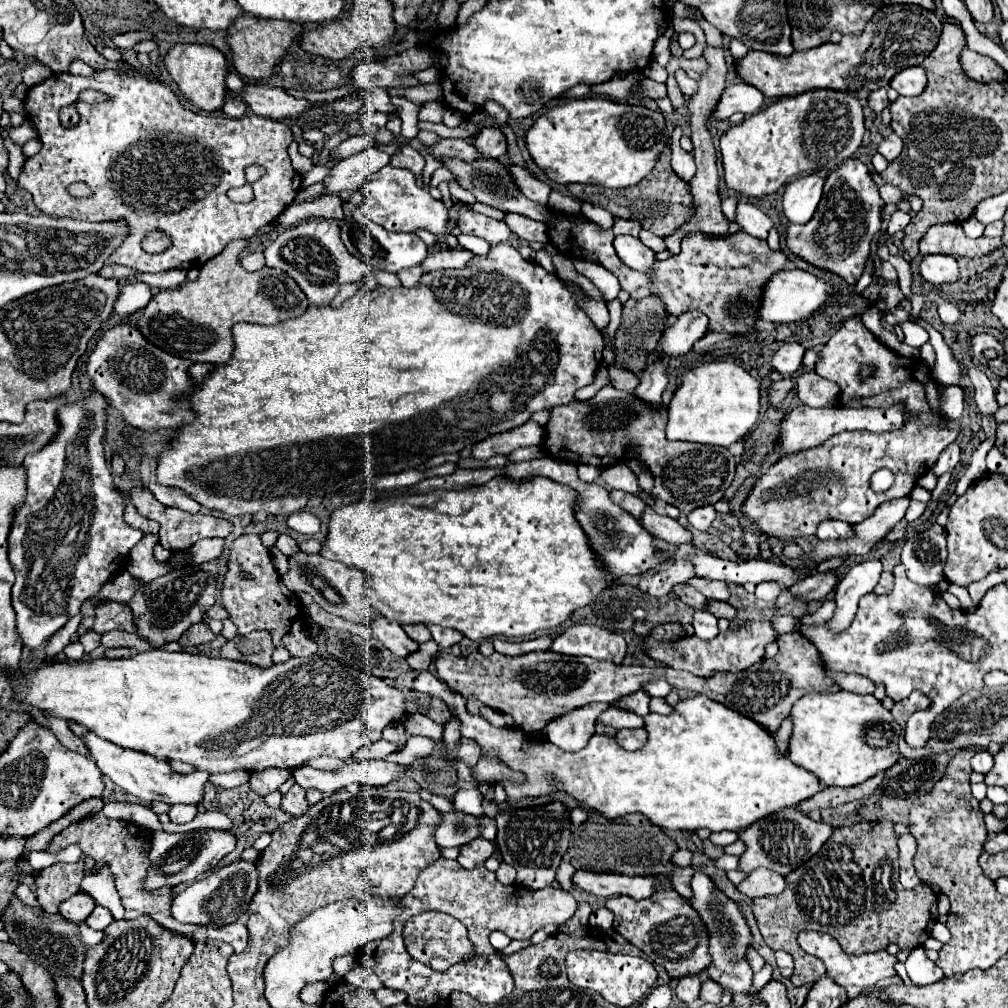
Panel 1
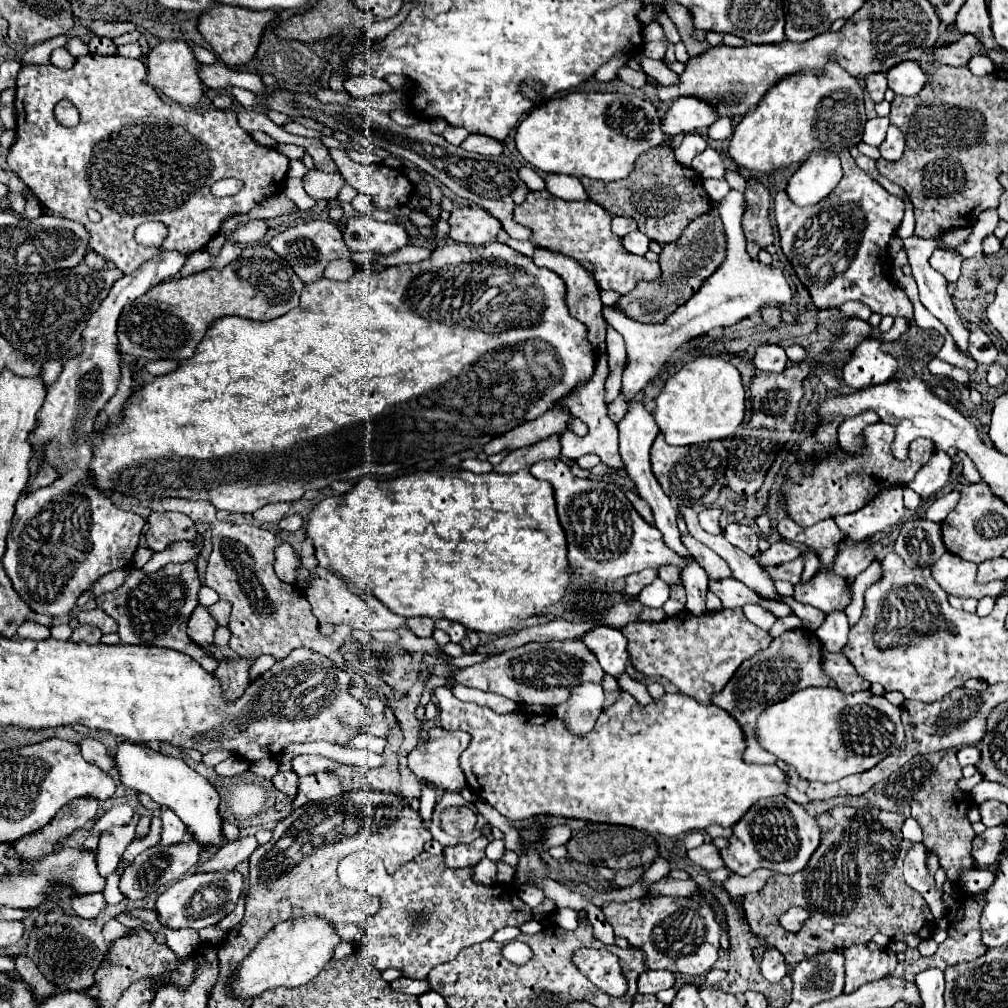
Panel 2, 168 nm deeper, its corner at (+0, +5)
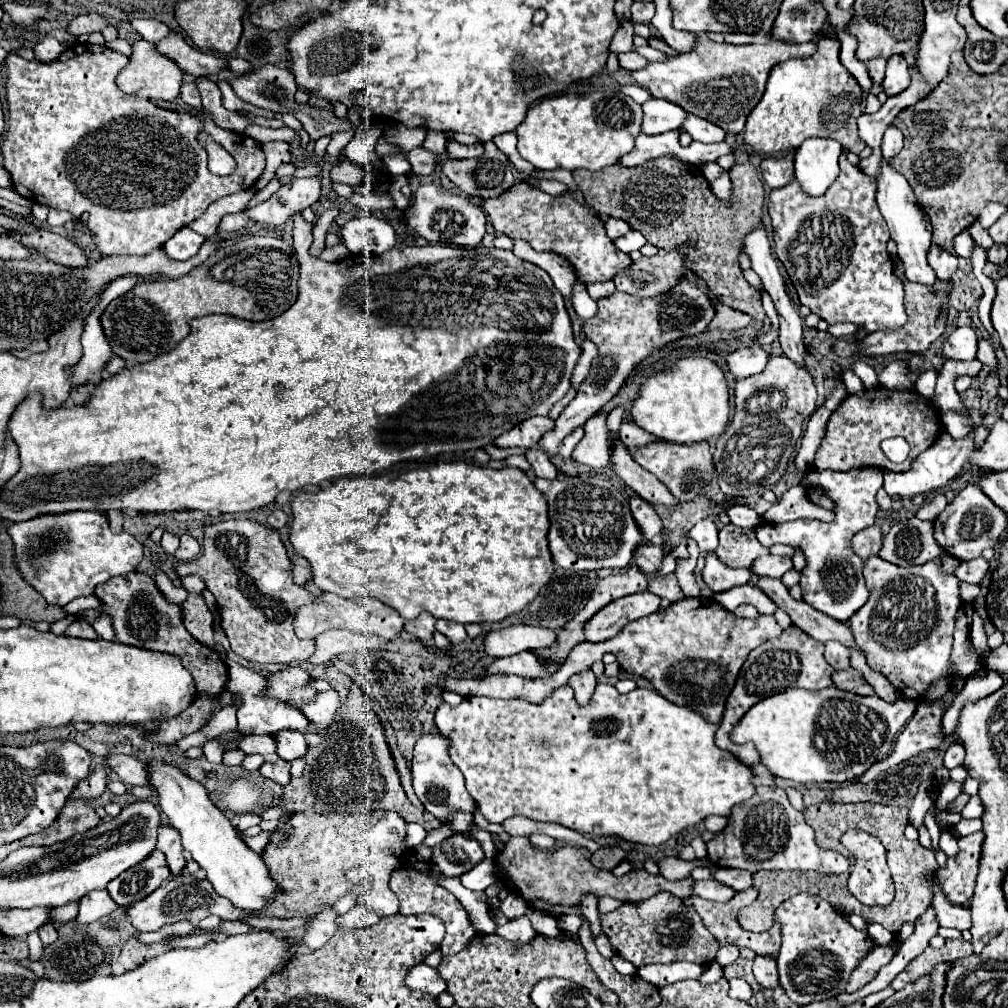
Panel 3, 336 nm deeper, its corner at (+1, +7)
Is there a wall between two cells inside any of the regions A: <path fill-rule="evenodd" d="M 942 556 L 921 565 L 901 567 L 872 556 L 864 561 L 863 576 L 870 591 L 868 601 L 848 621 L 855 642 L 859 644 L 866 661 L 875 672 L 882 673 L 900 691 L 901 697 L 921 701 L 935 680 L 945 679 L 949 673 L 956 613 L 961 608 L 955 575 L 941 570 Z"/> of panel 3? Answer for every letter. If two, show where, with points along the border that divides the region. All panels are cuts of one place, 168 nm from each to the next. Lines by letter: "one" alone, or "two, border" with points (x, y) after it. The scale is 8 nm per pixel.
A: one

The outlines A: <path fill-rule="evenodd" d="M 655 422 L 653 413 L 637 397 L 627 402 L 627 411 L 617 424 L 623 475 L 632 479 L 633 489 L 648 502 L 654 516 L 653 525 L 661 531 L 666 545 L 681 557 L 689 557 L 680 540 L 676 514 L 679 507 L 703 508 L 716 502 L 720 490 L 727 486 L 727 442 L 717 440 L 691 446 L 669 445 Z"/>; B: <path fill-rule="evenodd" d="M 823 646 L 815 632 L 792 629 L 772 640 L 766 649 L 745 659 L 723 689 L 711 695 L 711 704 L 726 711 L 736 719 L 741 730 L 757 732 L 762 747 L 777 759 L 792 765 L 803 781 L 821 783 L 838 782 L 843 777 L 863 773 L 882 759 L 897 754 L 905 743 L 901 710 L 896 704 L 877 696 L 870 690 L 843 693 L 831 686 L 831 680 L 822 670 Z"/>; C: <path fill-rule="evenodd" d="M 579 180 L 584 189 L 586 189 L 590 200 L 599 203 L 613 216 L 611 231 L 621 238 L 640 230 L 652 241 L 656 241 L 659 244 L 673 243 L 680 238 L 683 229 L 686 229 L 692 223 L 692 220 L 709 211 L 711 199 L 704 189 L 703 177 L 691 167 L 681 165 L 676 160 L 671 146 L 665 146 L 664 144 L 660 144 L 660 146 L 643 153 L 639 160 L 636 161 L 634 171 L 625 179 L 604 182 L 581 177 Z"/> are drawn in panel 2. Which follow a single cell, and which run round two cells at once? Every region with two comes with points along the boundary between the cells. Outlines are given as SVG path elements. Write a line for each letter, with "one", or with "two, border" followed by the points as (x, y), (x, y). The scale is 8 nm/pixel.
A: two, border (660, 433), (653, 439), (649, 450), (651, 470), (663, 492), (677, 509)
B: two, border (830, 686), (801, 688), (768, 706), (757, 717), (756, 730)
C: two, border (613, 216), (630, 216), (637, 224), (638, 229)

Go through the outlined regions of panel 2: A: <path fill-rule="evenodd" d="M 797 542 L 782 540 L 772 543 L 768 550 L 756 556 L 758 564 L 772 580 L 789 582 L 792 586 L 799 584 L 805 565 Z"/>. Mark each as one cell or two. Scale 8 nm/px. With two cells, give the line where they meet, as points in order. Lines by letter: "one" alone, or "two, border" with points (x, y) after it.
A: two, border (800, 554), (790, 561), (762, 567)

